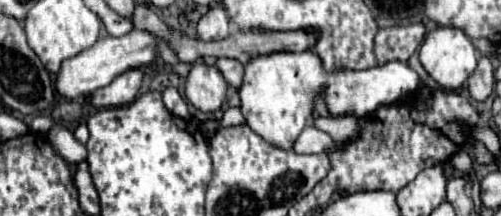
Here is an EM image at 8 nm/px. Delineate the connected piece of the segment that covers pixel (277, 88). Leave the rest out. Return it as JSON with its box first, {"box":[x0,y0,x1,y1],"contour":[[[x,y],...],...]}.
{"box":[240,51,422,149],"contour":[[[314,51],[302,53],[270,53],[258,55],[248,61],[244,83],[240,87],[242,113],[254,133],[272,143],[274,147],[288,149],[296,141],[296,135],[306,127],[306,121],[314,107],[314,97],[322,95],[330,111],[336,115],[364,117],[384,103],[404,101],[412,91],[422,85],[422,79],[414,69],[400,61],[388,61],[368,69],[336,69],[326,71],[320,57]]]}

